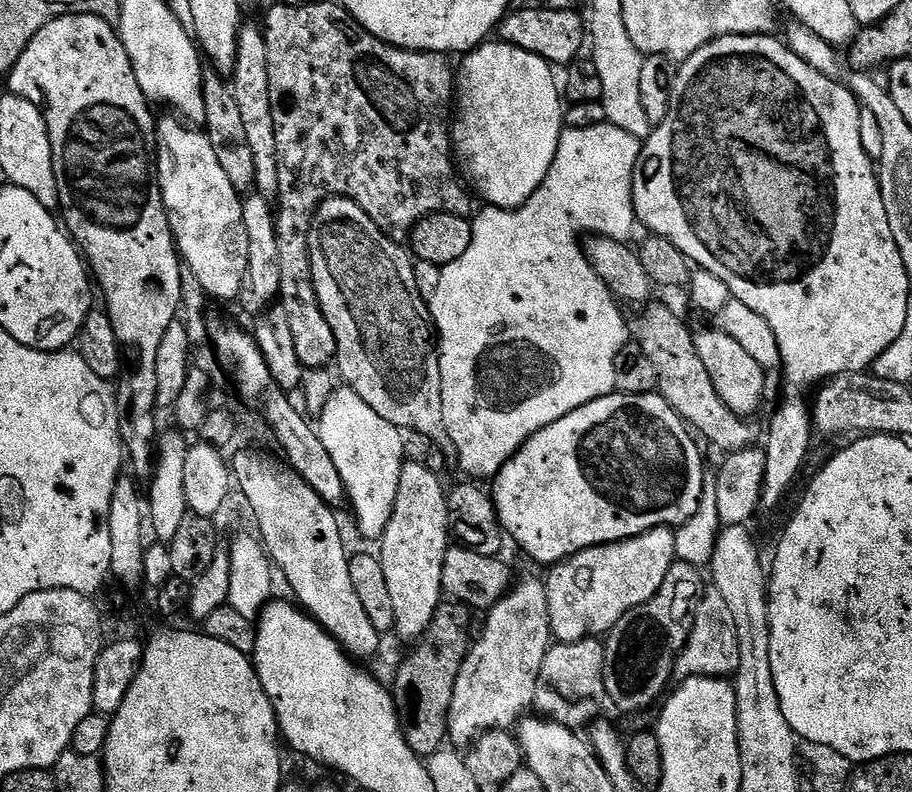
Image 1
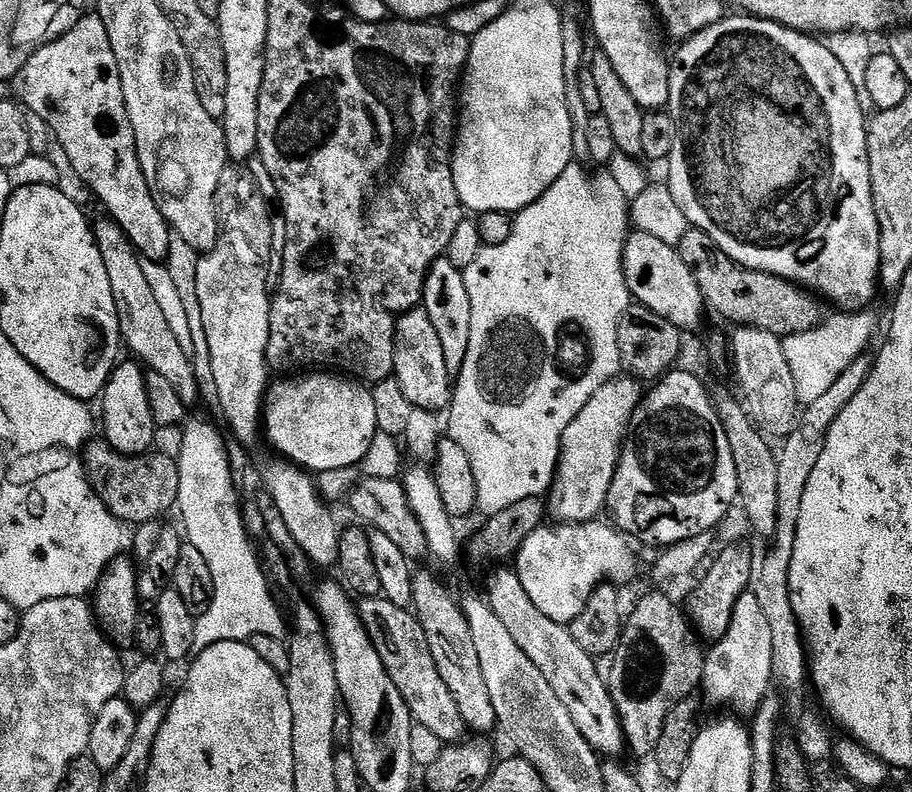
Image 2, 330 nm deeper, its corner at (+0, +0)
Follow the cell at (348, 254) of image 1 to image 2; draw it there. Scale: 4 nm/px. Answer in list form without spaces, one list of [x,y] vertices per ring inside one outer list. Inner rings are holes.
[[[417,306],[404,313],[396,322],[396,349],[394,350],[394,379],[401,386],[413,408],[421,408],[435,414],[442,413],[452,402],[453,377],[446,370],[446,354],[442,354],[442,342],[434,330],[434,322]]]

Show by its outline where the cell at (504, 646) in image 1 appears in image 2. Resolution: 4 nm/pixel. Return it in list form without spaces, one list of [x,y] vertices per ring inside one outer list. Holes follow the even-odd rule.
[[[625,374],[606,382],[606,386],[599,388],[594,398],[582,406],[578,418],[566,426],[566,434],[560,443],[560,465],[546,496],[548,508],[556,519],[553,521],[586,524],[595,521],[600,511],[605,511],[610,486],[620,465],[620,452],[632,427],[632,415],[642,399],[640,388],[641,381]]]

